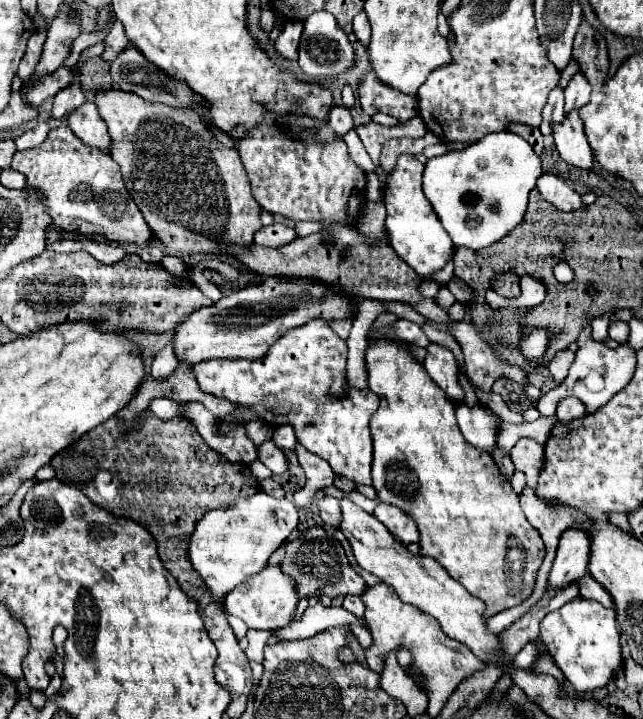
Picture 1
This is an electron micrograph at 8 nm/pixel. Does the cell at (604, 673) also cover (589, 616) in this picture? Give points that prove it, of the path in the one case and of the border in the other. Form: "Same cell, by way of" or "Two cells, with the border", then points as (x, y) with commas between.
Same cell, by way of (601, 648)

